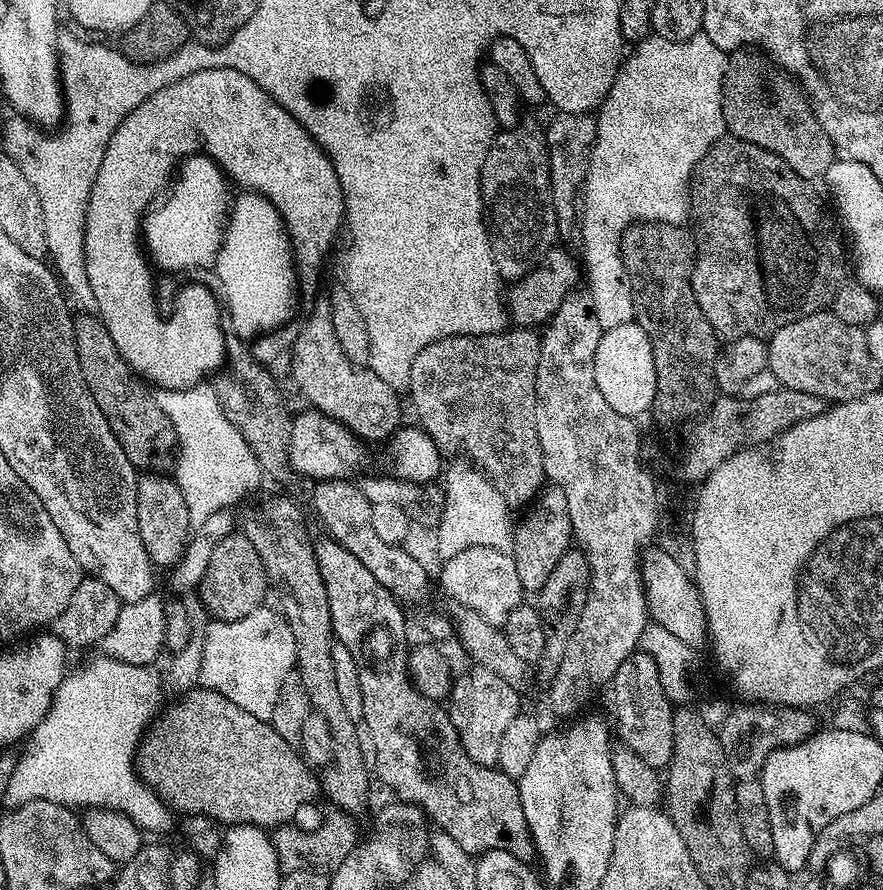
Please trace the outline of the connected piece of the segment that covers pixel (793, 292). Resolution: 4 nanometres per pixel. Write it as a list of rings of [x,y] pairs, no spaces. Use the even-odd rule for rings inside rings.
[[[731,134],[721,136],[720,140],[714,142],[714,146],[710,146],[707,154],[696,163],[696,169],[692,171],[690,181],[690,231],[696,239],[696,265],[692,268],[692,289],[694,298],[698,298],[698,306],[702,306],[702,314],[706,314],[706,322],[710,322],[717,341],[727,342],[751,336],[767,338],[782,326],[790,322],[798,322],[798,318],[806,318],[815,312],[825,311],[831,305],[836,291],[846,280],[846,275],[844,276],[846,248],[833,217],[831,215],[828,217],[824,213],[824,204],[816,193],[816,186],[813,181],[802,178],[797,172],[790,170],[790,166],[786,166],[786,162],[782,162],[778,154],[770,150],[762,150],[762,146],[754,146],[754,142],[746,142]]]

